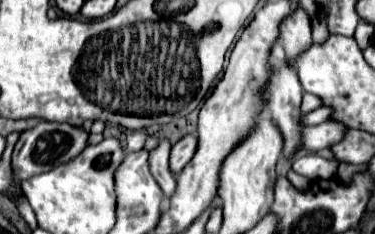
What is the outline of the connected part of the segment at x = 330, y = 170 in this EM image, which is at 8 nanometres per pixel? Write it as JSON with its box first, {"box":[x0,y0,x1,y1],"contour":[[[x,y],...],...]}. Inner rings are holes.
{"box":[293,153,337,179],"contour":[[[309,153],[293,161],[293,171],[305,175],[309,179],[331,179],[337,173],[337,163],[319,157],[317,153]]]}

